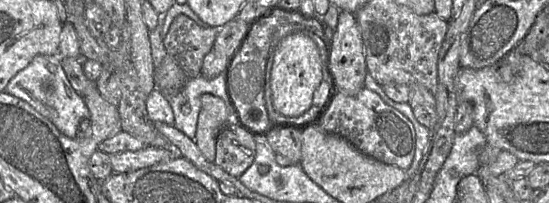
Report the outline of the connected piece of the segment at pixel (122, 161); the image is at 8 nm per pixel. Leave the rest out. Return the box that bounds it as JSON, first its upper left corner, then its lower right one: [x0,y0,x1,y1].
[110,147,182,173]

